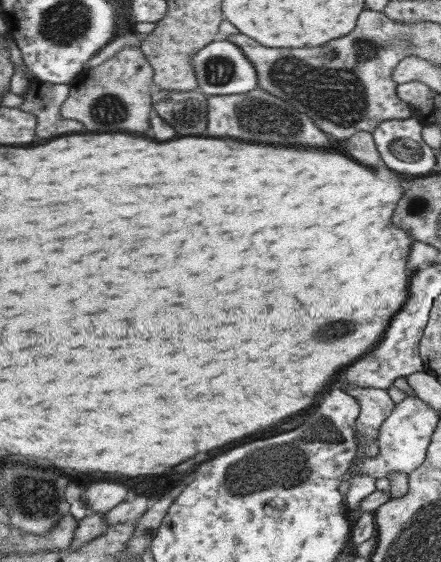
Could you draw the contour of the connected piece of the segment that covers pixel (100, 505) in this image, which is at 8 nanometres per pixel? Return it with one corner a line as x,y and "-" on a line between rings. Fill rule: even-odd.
99,482
83,488
79,496
91,513
106,513
111,507
130,497
127,487
117,482

